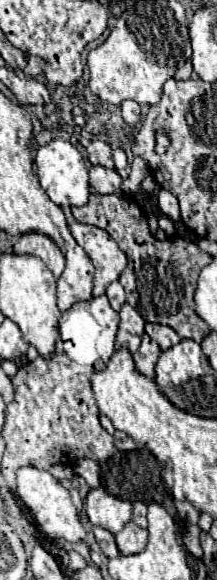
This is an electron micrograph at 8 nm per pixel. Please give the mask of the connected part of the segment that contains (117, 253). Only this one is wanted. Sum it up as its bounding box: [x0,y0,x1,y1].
[68,215,128,297]

